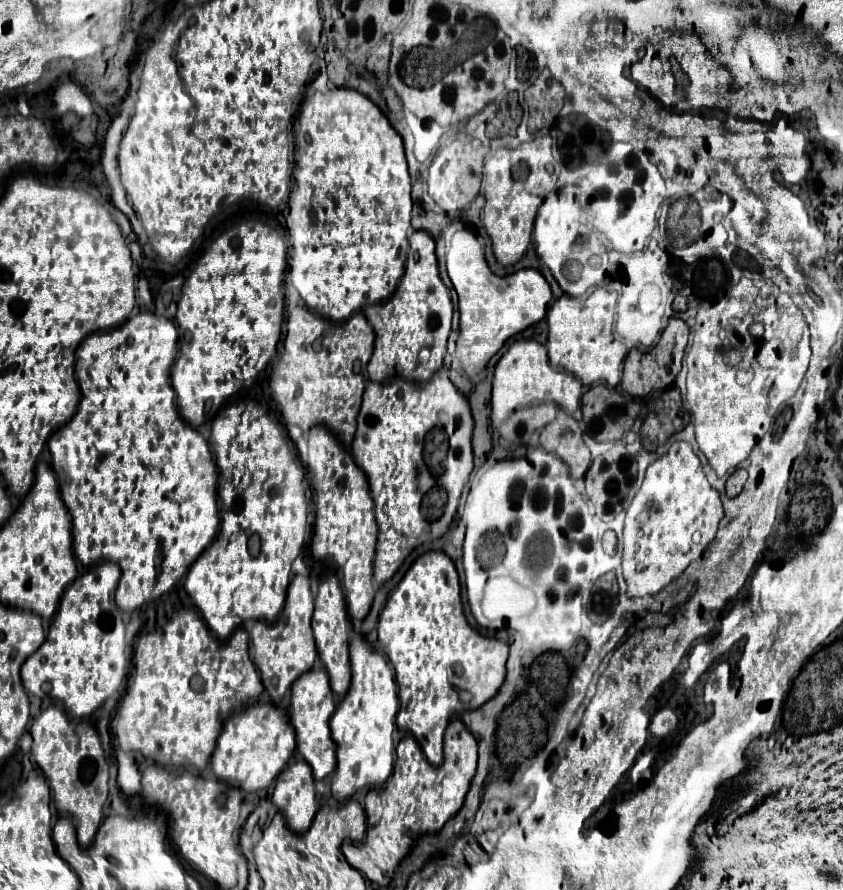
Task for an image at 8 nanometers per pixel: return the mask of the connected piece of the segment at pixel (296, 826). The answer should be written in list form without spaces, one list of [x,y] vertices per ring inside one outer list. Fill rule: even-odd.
[[[305,762],[289,764],[275,782],[271,800],[285,818],[287,826],[297,834],[309,830],[313,816],[319,810],[319,802],[313,786],[315,780],[311,768]]]

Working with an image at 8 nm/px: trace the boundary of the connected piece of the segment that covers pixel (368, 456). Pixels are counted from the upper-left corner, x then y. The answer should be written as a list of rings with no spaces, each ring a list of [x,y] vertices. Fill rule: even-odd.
[[[439,370],[433,380],[425,382],[425,384],[413,384],[413,382],[407,382],[407,380],[393,380],[393,382],[385,382],[385,384],[375,384],[375,382],[367,382],[367,388],[365,388],[365,394],[363,394],[363,404],[361,404],[361,410],[359,410],[359,416],[357,416],[357,434],[353,438],[353,444],[351,444],[351,452],[353,452],[353,458],[357,462],[357,466],[365,472],[367,480],[369,480],[369,488],[371,488],[371,494],[373,494],[373,500],[375,500],[375,512],[377,512],[377,522],[379,522],[379,536],[377,536],[377,554],[375,554],[375,582],[377,584],[383,584],[387,582],[397,570],[399,566],[405,562],[405,558],[411,554],[411,550],[415,550],[417,546],[425,544],[425,542],[431,542],[431,540],[437,540],[441,538],[447,528],[451,526],[453,522],[453,516],[457,512],[457,506],[459,506],[459,498],[461,498],[461,490],[473,470],[473,450],[471,450],[471,430],[473,430],[473,418],[471,418],[471,410],[469,410],[469,404],[467,404],[467,398],[453,386],[453,382],[449,380],[447,372],[445,370]],[[429,494],[429,504],[425,504],[425,496]]]

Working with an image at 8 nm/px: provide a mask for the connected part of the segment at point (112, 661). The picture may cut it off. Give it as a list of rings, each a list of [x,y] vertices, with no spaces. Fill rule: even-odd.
[[[105,562],[93,566],[69,586],[53,616],[45,644],[21,666],[21,682],[41,700],[63,706],[69,718],[87,718],[113,696],[127,678],[125,624],[113,602],[121,570]]]

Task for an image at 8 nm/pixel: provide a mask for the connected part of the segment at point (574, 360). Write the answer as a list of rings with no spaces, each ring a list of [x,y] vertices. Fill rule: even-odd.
[[[597,288],[589,298],[569,298],[563,294],[555,300],[547,314],[547,352],[551,364],[575,374],[583,384],[607,384],[609,388],[615,388],[627,354],[627,346],[613,334],[615,304],[617,294],[605,288]]]

